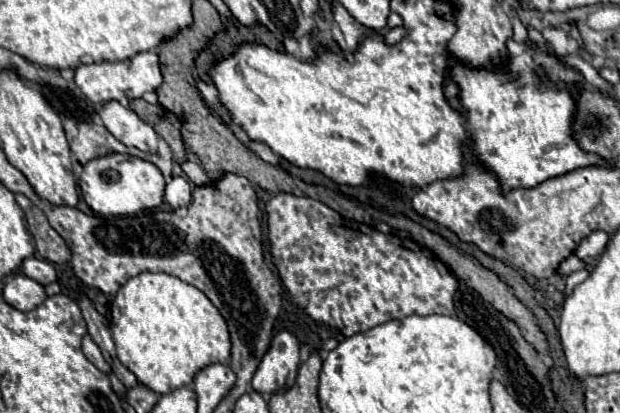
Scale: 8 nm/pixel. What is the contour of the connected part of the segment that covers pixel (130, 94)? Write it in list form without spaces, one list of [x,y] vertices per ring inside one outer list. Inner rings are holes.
[[[140,52],[128,60],[122,62],[98,62],[98,64],[82,64],[76,68],[76,86],[82,90],[82,94],[94,102],[110,102],[110,100],[134,100],[142,98],[146,92],[154,92],[162,84],[162,70],[160,70],[160,60],[156,52]]]

